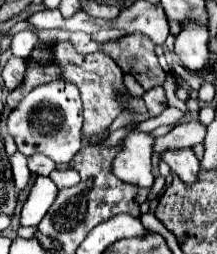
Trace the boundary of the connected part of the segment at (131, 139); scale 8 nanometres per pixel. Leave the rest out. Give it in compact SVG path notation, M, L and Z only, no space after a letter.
M131 131L123 139L121 155L117 155L113 161L113 173L125 183L137 187L151 187L155 181L151 167L151 153L153 153L151 147L153 137L149 133Z

